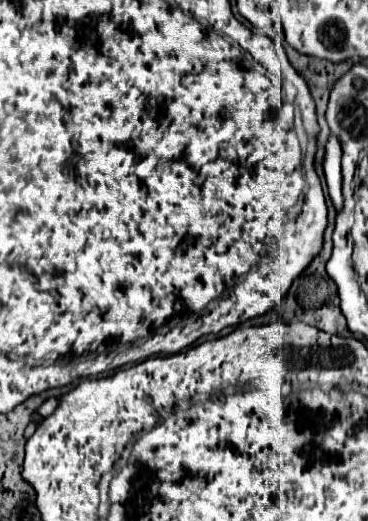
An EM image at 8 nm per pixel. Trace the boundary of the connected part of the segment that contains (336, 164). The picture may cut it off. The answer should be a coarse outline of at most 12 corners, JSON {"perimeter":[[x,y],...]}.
{"perimeter":[[329,137],[325,151],[325,181],[329,197],[339,211],[341,147]]}

